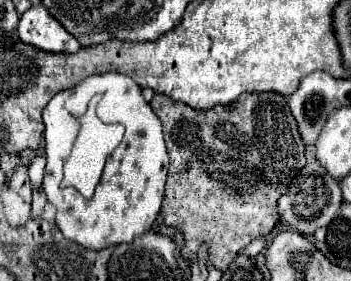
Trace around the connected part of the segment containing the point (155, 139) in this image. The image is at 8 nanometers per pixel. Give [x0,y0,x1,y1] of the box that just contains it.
[43,72,169,250]

